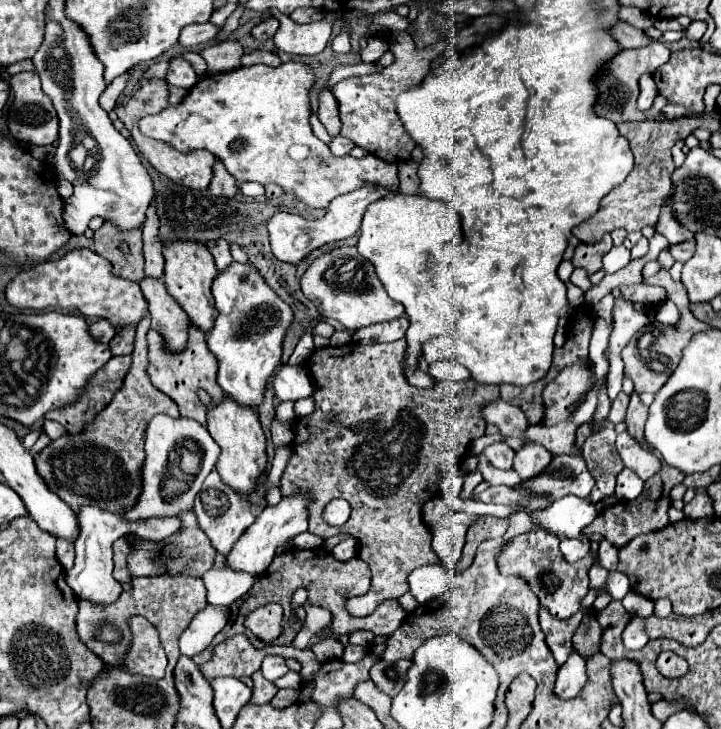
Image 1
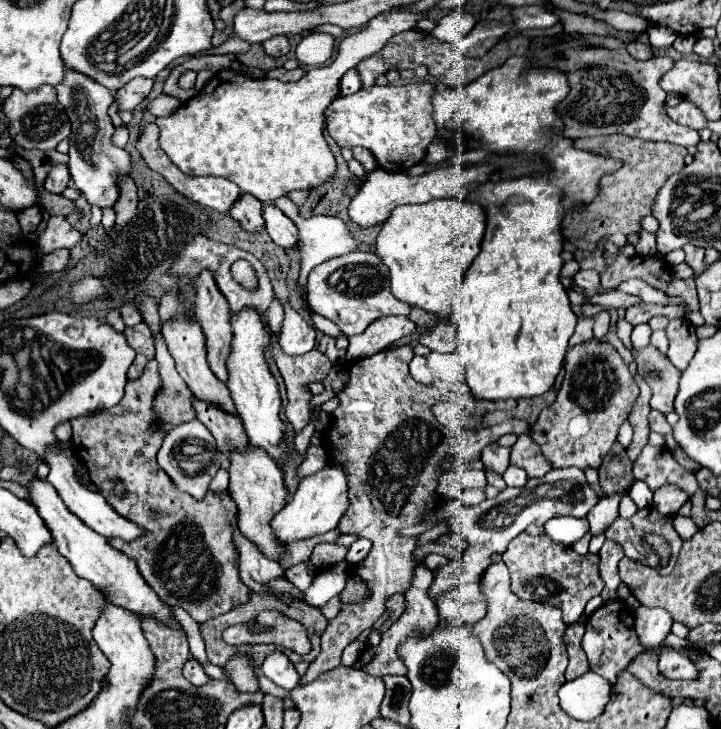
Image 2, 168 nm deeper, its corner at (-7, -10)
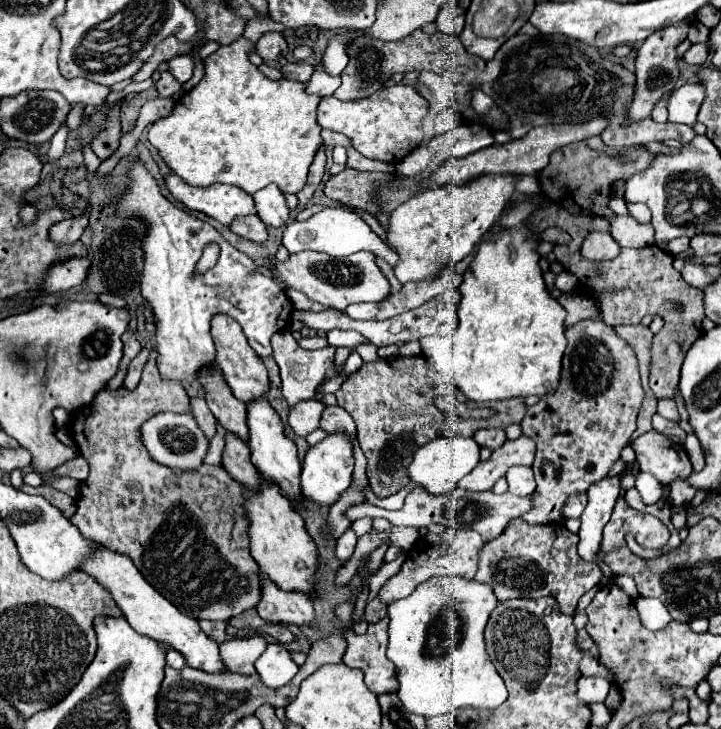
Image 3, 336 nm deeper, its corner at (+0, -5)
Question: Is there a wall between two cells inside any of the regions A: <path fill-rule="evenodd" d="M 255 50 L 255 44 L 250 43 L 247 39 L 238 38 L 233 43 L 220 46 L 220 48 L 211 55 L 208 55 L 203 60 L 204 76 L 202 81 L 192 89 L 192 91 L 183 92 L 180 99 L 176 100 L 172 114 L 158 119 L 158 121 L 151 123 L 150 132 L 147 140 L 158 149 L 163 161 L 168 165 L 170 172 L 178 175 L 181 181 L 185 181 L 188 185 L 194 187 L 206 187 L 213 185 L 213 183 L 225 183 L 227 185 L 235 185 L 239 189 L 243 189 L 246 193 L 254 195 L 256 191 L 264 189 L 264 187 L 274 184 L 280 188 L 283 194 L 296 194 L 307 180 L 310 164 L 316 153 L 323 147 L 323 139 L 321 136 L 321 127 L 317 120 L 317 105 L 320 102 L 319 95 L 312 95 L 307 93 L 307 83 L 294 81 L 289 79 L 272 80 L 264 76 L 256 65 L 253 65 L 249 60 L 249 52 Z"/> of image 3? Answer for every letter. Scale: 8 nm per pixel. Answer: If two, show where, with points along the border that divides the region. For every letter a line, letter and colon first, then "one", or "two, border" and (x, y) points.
A: one

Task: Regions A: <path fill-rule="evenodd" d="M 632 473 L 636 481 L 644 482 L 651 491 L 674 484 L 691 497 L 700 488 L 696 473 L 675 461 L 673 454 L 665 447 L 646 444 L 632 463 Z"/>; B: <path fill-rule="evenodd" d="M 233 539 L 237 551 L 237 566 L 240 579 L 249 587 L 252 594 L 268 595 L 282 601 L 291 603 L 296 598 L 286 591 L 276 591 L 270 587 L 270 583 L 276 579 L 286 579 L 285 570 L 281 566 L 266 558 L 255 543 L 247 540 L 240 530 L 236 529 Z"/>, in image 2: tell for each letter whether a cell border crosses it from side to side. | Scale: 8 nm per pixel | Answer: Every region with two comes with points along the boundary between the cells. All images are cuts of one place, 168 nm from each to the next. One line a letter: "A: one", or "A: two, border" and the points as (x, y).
A: one
B: one

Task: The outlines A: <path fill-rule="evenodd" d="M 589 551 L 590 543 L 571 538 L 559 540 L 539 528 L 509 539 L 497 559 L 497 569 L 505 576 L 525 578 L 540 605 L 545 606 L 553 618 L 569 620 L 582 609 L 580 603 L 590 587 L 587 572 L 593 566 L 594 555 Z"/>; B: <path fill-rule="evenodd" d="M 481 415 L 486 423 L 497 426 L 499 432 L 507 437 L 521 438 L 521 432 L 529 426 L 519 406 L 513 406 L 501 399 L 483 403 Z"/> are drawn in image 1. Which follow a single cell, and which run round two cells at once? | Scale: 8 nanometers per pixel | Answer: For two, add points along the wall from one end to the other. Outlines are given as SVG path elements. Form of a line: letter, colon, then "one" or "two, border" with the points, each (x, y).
A: two, border (560, 540), (558, 547), (561, 554), (570, 563), (583, 558), (588, 552)
B: one

